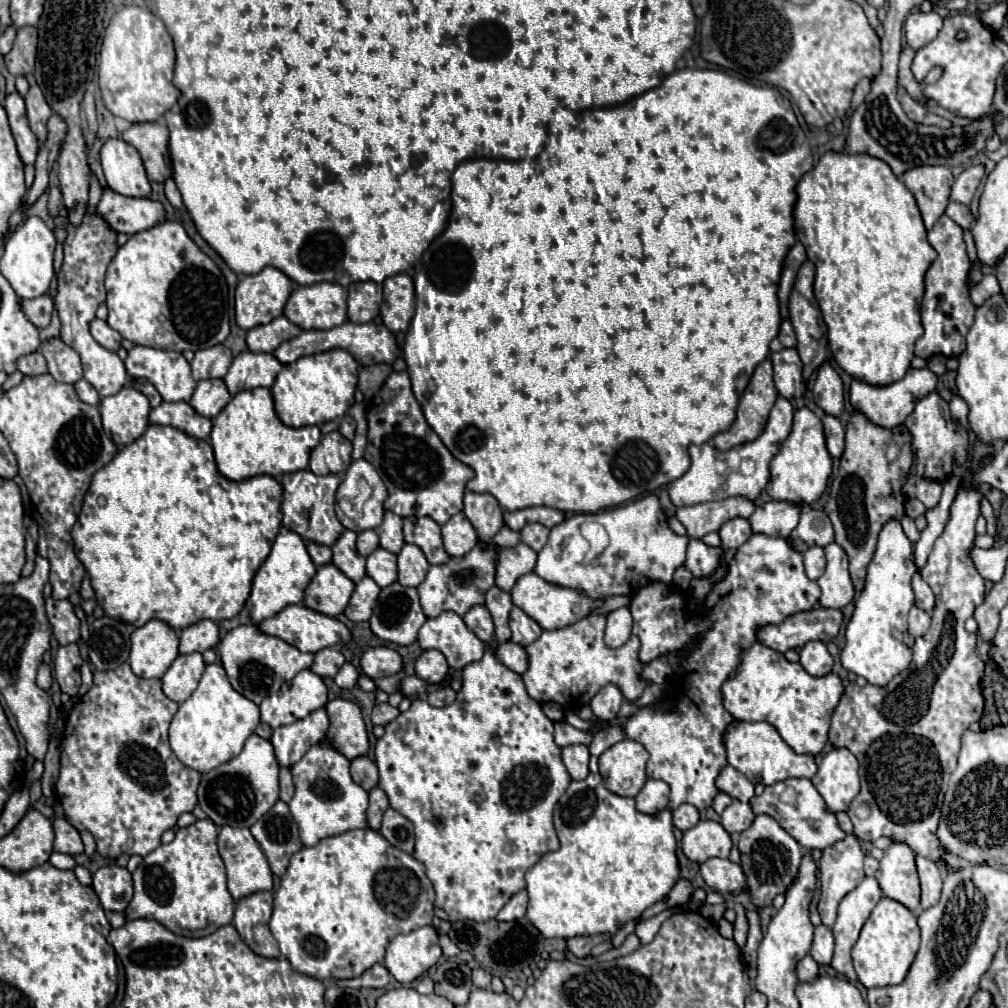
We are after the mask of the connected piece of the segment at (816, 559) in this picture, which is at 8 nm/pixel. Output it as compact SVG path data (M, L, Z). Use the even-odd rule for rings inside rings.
M812 546L810 550L804 552L804 568L806 568L806 576L810 580L818 580L824 574L826 558L824 558L824 550L820 546Z

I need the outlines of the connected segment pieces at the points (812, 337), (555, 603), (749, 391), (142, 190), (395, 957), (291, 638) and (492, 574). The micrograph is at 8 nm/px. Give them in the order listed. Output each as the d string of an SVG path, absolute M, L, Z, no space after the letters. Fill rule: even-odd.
M806 260L802 264L802 268L798 270L798 276L796 276L796 284L790 292L790 298L788 298L788 318L794 326L794 332L796 332L796 350L804 362L804 378L810 378L810 374L826 360L828 356L828 338L826 338L826 324L822 320L822 314L820 314L820 308L818 308L818 302L812 294L812 284L814 284L814 264L810 260Z
M534 572L522 576L522 578L516 582L514 592L512 592L512 602L514 602L518 608L522 608L530 618L534 618L544 630L560 630L560 628L572 626L572 624L576 624L578 620L590 616L592 610L596 610L596 608L600 608L600 606L604 604L602 598L590 598L590 596L586 596L586 594L580 592L580 590L550 584L550 582L542 580L542 578L540 578L538 574L534 574Z
M766 358L754 370L750 384L746 386L746 390L740 398L736 420L734 420L732 428L722 434L716 434L712 438L712 446L726 452L734 446L756 440L766 426L768 414L770 414L770 408L774 406L776 396L778 396L778 392L772 382L772 362Z
M108 138L102 144L100 164L110 190L132 198L150 196L150 182L142 166L142 158L138 150L122 138Z
M422 926L408 934L396 936L388 944L384 966L398 982L410 984L428 972L440 960L440 956L442 950L436 930L432 926Z
M298 604L286 606L286 608L284 608L280 614L276 614L274 618L264 620L264 622L260 624L260 628L262 628L262 632L266 632L266 634L270 634L270 636L278 636L278 638L282 638L284 642L296 646L298 650L302 650L302 652L312 652L312 654L318 652L318 650L322 650L322 648L332 648L332 646L338 646L338 644L348 644L350 638L352 638L350 630L348 630L340 620L330 618L330 616L326 616L326 614L320 614L320 612L316 612L316 610L310 610L310 608L306 608L306 606L298 606Z
M478 542L468 554L460 558L450 558L446 564L430 566L426 580L418 586L420 604L428 618L438 616L444 610L452 610L464 616L472 606L484 604L486 592L494 586L496 578L496 546L494 542Z

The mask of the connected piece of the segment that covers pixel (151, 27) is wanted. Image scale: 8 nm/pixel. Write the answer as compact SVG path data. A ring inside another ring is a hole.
M124 6L116 12L106 28L100 50L100 90L106 108L130 124L156 122L180 98L180 90L172 84L174 44L160 18L140 6Z

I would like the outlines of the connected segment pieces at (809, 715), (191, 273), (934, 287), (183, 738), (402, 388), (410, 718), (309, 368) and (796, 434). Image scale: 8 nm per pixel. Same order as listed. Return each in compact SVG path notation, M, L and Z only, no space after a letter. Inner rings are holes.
M754 642L744 650L736 676L722 684L722 704L736 720L770 722L794 752L818 754L828 740L830 718L842 692L844 686L838 674L830 672L824 678L814 678L800 664L788 662L784 654Z
M162 222L152 230L134 234L118 248L114 260L106 270L106 306L108 326L138 346L164 350L202 350L222 344L230 334L228 324L228 284L220 268L194 244L178 222Z
M946 214L938 218L934 228L928 232L930 246L938 252L938 258L926 272L926 292L922 300L922 324L924 334L916 342L916 356L930 358L932 354L960 356L966 348L966 334L974 322L976 306L970 300L970 260L964 244L964 230Z
M210 664L206 666L198 688L186 702L180 704L172 718L168 732L170 748L184 766L198 772L210 772L212 768L218 768L220 764L238 756L246 738L256 730L258 724L258 706L230 686L228 676L220 664Z
M392 372L370 404L364 458L378 470L388 488L388 498L384 502L386 510L402 518L428 516L442 526L464 508L462 498L466 482L474 476L474 470L458 462L428 426L422 406L412 394L406 372Z
M488 650L478 662L472 662L464 668L462 690L458 692L458 698L454 704L434 708L426 700L416 698L416 700L412 700L412 706L406 712L402 712L396 720L392 720L392 724L386 724L386 734L382 738L378 738L378 742L376 742L376 766L380 770L378 786L386 792L390 806L414 824L414 832L416 832L414 858L426 866L426 876L430 878L434 892L436 892L434 906L442 908L452 922L456 922L456 920L476 920L476 922L492 920L502 910L502 906L510 900L510 896L514 896L518 890L526 888L526 880L524 880L526 870L532 868L534 862L538 862L538 858L542 858L548 852L558 850L558 846L560 846L558 836L554 832L554 824L552 824L552 810L554 810L558 798L566 792L568 784L572 782L572 776L568 774L568 770L560 758L560 748L554 744L552 722L544 716L540 704L534 702L526 694L526 686L524 686L520 674L502 666L494 658L492 650ZM504 840L512 840L516 844L516 850L512 854L504 854L504 850L502 850Z
M328 350L312 356L302 356L292 364L286 364L278 374L272 396L278 418L292 428L322 426L334 418L340 418L354 404L354 392L358 384L360 364L346 350Z
M800 408L794 414L794 426L790 436L782 442L778 454L770 462L770 484L766 486L766 492L776 502L810 506L826 490L830 474L832 474L832 456L826 448L822 420L812 410Z

